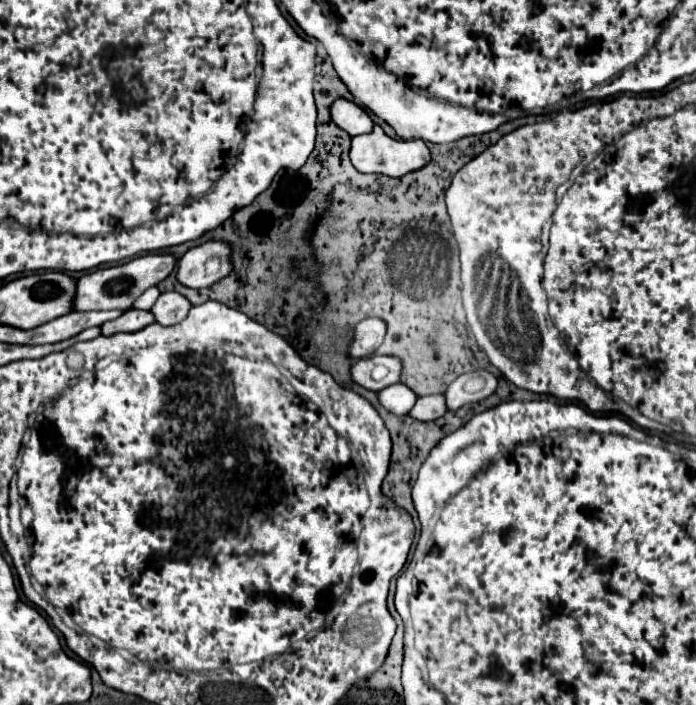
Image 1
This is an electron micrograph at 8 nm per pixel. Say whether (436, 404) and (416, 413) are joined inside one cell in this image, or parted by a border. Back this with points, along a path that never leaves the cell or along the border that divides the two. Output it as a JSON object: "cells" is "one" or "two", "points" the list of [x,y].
{"cells":"one","points":[[426,409]]}

